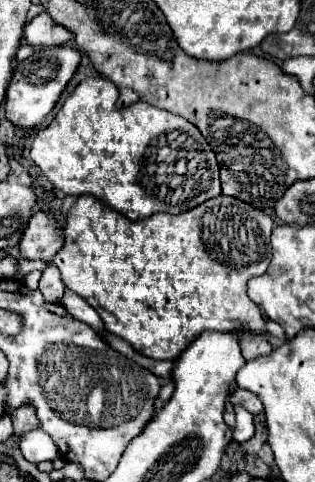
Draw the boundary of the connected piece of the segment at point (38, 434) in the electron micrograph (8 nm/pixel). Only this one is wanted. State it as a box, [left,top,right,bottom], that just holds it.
[20,429,58,465]

